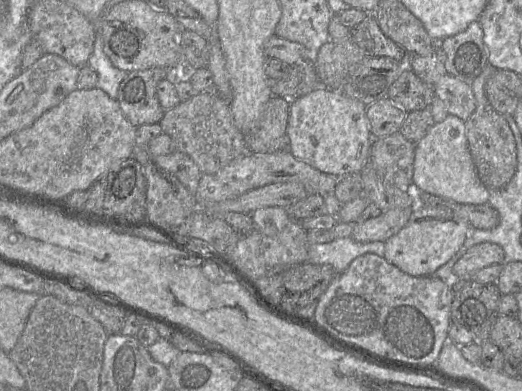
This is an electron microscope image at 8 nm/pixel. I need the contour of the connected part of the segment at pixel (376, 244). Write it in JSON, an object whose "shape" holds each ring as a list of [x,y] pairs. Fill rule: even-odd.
{"shape":[[[352,237],[336,238],[332,242],[324,244],[310,244],[307,261],[311,264],[330,265],[336,275],[343,273],[350,263],[366,253],[384,256],[385,242],[373,241],[361,243]]]}

